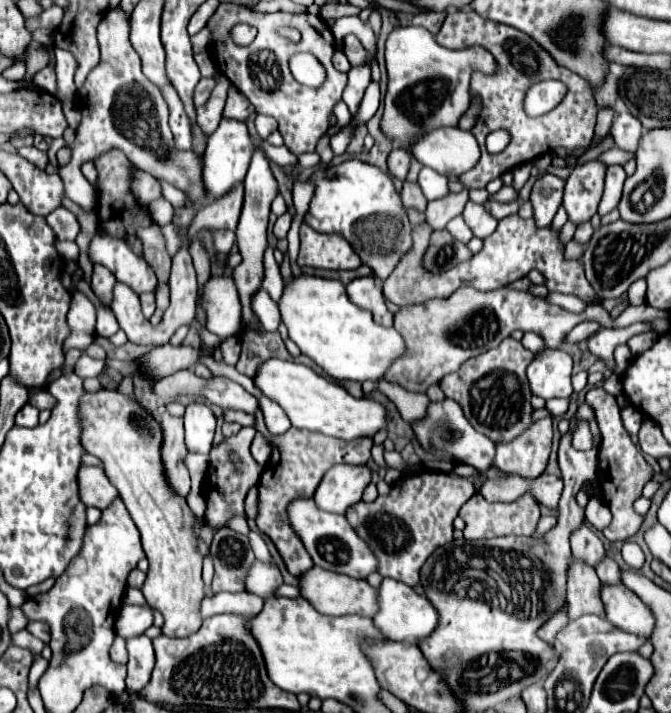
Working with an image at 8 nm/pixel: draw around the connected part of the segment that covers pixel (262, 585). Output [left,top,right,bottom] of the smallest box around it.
[246,561,282,599]

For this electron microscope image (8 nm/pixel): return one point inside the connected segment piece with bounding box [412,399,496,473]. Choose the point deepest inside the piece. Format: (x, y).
(444, 428)

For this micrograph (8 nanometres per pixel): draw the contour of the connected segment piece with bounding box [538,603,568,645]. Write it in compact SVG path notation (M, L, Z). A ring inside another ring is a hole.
M564 603L540 629L538 629L538 637L544 639L546 643L554 645L556 643L556 633L566 625L568 621L568 605Z

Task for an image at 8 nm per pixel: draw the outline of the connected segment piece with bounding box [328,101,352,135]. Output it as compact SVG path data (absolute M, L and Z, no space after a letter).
M338 101L336 105L334 105L334 115L336 115L336 119L338 119L338 123L336 123L336 127L332 127L328 133L330 135L334 135L334 133L338 133L344 125L348 125L350 123L350 111L348 111L348 107L346 107L346 103L344 101Z

